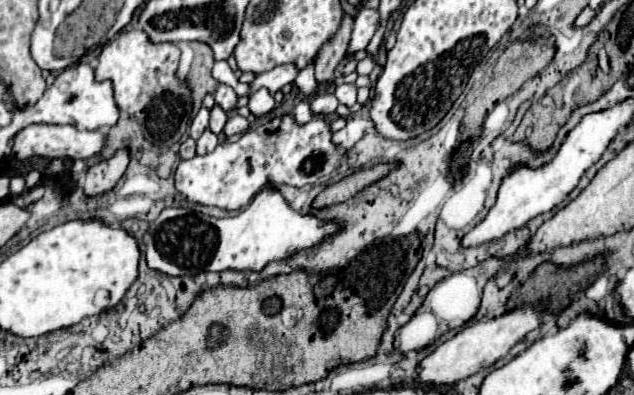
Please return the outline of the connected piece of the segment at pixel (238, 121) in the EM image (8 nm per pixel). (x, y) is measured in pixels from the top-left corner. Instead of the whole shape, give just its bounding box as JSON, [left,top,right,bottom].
[223,114,249,136]

